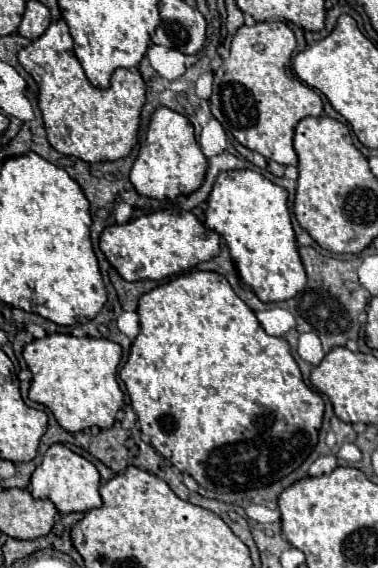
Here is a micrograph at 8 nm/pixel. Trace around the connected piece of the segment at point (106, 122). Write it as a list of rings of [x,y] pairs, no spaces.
[[[60,18],[18,54],[20,64],[38,82],[38,106],[44,116],[44,128],[50,144],[66,156],[76,156],[84,162],[120,160],[128,156],[138,140],[140,110],[144,106],[146,84],[142,74],[128,68],[118,68],[112,74],[110,88],[98,90],[90,86],[76,54],[68,24]]]

